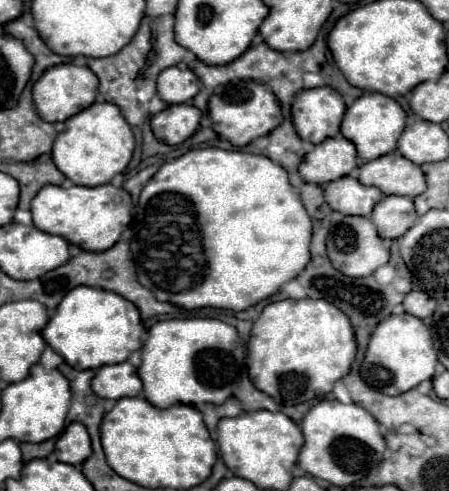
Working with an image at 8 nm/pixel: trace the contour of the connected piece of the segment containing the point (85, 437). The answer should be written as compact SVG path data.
M81 423L67 425L55 443L55 453L61 463L81 465L91 455L91 441L85 425Z

